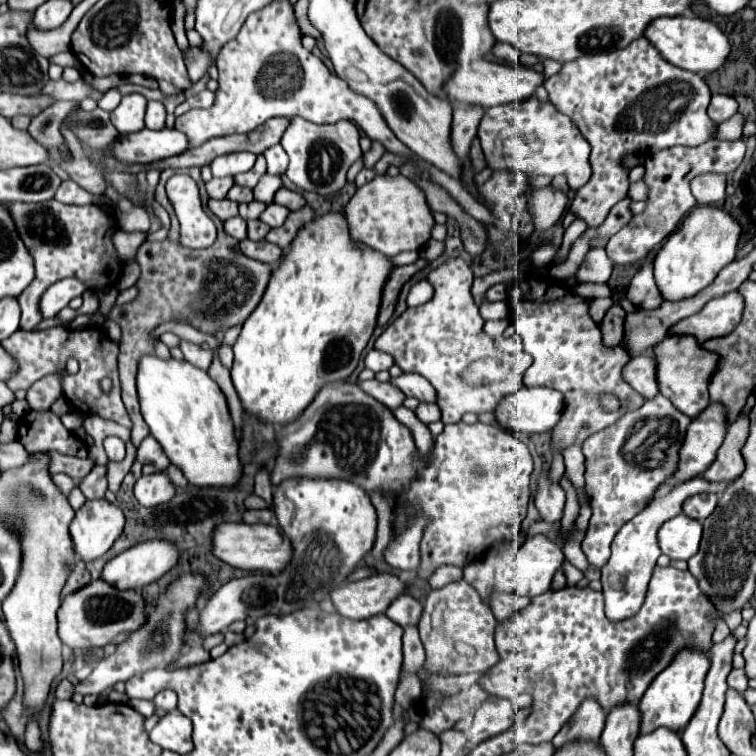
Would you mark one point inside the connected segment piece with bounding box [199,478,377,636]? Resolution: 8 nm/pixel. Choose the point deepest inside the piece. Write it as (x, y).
(331, 523)

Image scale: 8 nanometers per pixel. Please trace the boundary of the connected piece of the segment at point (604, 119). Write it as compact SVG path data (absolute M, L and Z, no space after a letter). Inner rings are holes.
M637 38L633 44L629 44L623 50L585 56L575 62L567 62L555 76L545 80L545 88L549 92L551 104L559 112L569 116L581 130L583 138L591 144L593 176L581 190L577 190L571 202L571 212L583 218L589 228L601 226L609 210L627 196L629 180L627 180L625 168L621 168L621 162L619 162L625 152L645 154L645 152L651 152L653 148L659 150L675 144L697 146L697 144L703 144L705 140L711 140L713 134L717 132L717 124L707 116L711 90L705 84L705 80L695 72L687 72L669 64L665 58L661 58L657 48L647 38Z

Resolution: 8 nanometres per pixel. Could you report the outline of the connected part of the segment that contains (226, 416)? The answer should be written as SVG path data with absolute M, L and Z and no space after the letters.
M143 356L137 372L137 392L141 414L151 430L151 436L161 444L171 464L181 468L189 484L201 488L229 488L239 484L243 464L239 458L235 426L225 394L205 370L173 358L161 360L157 356Z

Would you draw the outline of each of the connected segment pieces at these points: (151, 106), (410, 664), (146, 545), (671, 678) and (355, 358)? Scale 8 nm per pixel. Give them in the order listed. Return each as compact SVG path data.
M149 102L145 114L145 126L151 130L165 128L165 106L161 102Z
M405 626L403 634L403 670L417 674L425 662L425 650L419 640L419 632L413 626Z
M167 540L141 542L113 560L103 568L101 578L117 588L137 588L159 580L179 558L175 544Z
M685 650L677 652L675 660L651 682L647 692L643 694L639 702L639 712L641 712L641 726L639 726L639 736L649 734L661 726L679 732L687 726L691 716L695 714L699 702L701 702L701 692L703 692L703 680L709 672L709 656L703 656L701 652L695 650Z
M329 212L305 224L305 228L297 232L293 244L289 244L289 248L283 252L279 266L271 274L263 300L245 320L233 346L235 362L231 368L231 378L243 408L261 420L283 426L295 420L313 402L323 384L347 380L357 368L361 352L375 330L377 308L381 304L381 284L385 284L389 268L393 268L389 256L349 240L345 212Z

